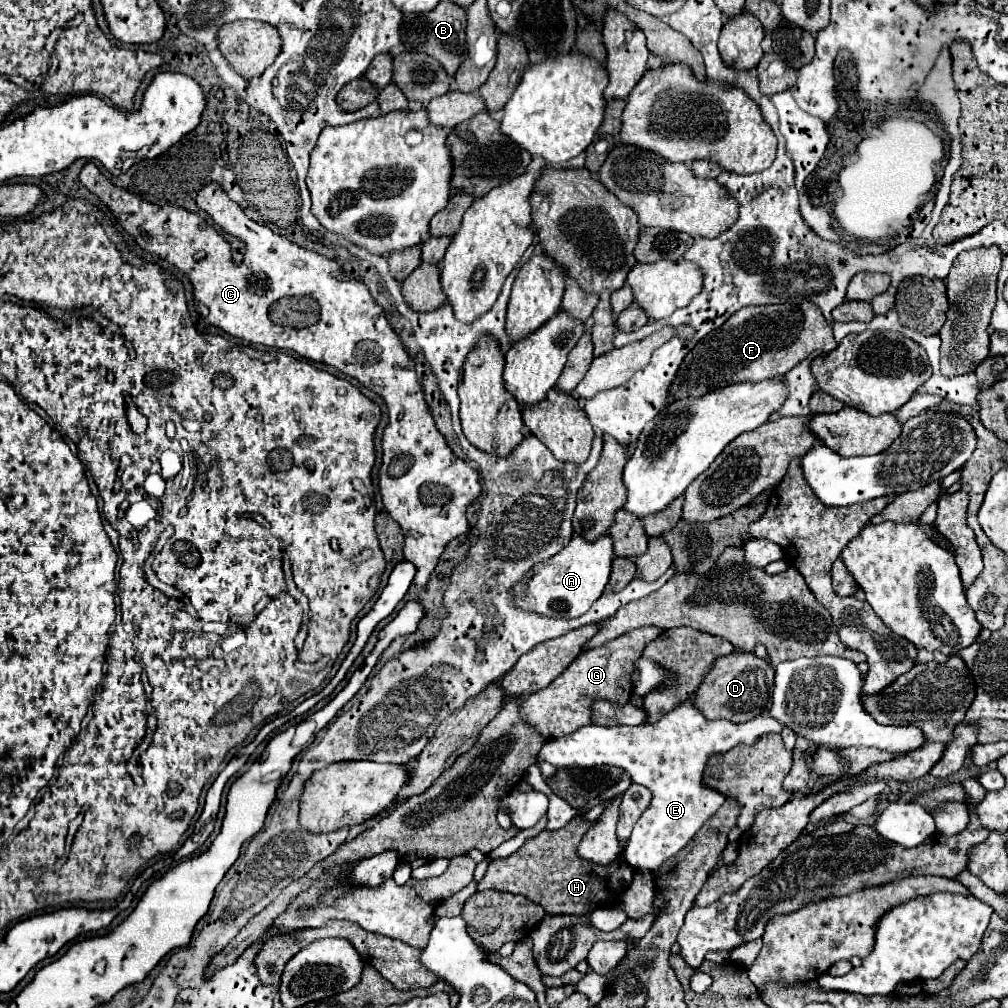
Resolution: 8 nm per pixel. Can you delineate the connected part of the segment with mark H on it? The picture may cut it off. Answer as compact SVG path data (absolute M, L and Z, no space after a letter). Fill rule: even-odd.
M577 814L561 830L543 830L539 836L529 838L509 858L491 862L483 880L477 884L477 890L493 888L501 892L525 894L527 898L543 906L547 914L587 914L595 908L617 908L635 874L635 870L623 860L623 848L627 846L627 842L619 842L621 854L609 866L599 866L597 862L579 858L577 846L583 834L593 824L595 822L585 820L583 814Z

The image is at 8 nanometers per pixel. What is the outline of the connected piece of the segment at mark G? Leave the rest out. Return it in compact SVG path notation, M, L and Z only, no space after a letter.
M647 626L647 628L631 630L597 650L581 652L547 688L529 694L527 698L521 700L519 706L521 720L529 726L535 726L535 730L549 740L553 734L565 736L575 732L575 728L591 724L593 702L597 702L599 698L607 698L609 702L617 702L625 706L633 692L629 682L629 672L633 672L633 662L641 656L643 648L649 642L653 642L659 634L661 634L659 628Z

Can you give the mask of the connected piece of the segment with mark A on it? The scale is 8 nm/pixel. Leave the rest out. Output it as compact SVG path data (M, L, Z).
M573 536L559 554L533 566L525 578L513 586L513 606L547 618L577 618L585 614L603 594L611 572L611 560L613 544L609 536L601 536L597 542L587 542L581 536Z

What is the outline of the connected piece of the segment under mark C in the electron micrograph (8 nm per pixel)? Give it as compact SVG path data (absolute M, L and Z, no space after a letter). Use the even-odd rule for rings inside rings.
M87 162L83 166L79 180L85 188L89 188L99 200L103 200L107 204L107 208L113 212L113 216L117 218L121 228L145 252L149 252L157 264L173 266L189 278L189 282L193 284L195 308L199 310L201 306L207 306L207 310L209 310L207 316L203 316L199 312L203 322L221 328L223 332L231 334L233 338L241 338L241 340L247 340L251 344L277 346L283 350L291 350L291 352L299 354L301 358L333 366L339 372L359 380L365 388L373 390L377 396L381 396L385 400L387 412L389 412L389 424L385 426L383 436L381 436L383 462L379 468L379 492L381 492L381 500L385 504L385 510L405 532L403 556L407 562L415 564L417 574L415 574L413 582L415 582L415 586L423 588L427 584L433 568L437 566L445 544L449 544L453 538L467 532L465 508L481 492L479 474L467 462L459 460L449 450L445 438L435 428L435 422L429 414L429 408L423 400L421 384L417 382L417 376L415 376L413 360L403 350L399 336L391 330L381 306L377 306L377 302L371 298L367 286L355 278L345 278L341 266L335 260L329 260L321 254L303 250L297 244L289 242L285 236L277 236L267 226L261 226L261 224L253 222L251 218L247 218L245 212L239 208L239 204L229 200L229 196L223 192L223 188L219 184L209 184L203 190L199 190L197 206L199 206L199 210L207 212L213 218L213 222L223 228L223 232L239 238L245 244L245 256L243 256L245 266L242 263L237 265L231 262L229 244L201 216L197 216L185 208L179 208L179 206L169 206L169 204L157 206L157 204L145 202L139 196L129 194L127 190L111 184L93 162ZM247 266L253 266L253 270L257 270L259 278L251 278L253 270ZM281 298L287 302L285 306L277 306L277 300L281 300ZM403 456L409 456L413 460L405 472L401 470Z

